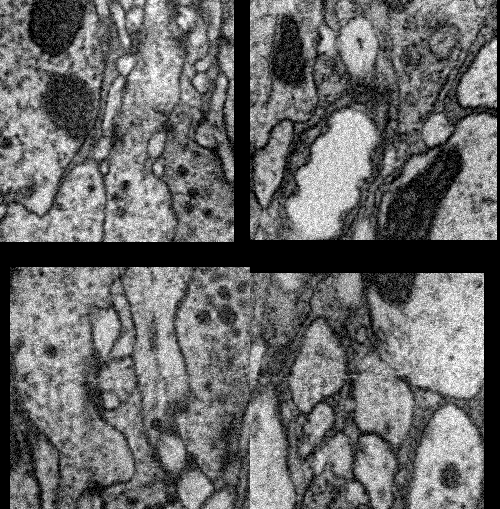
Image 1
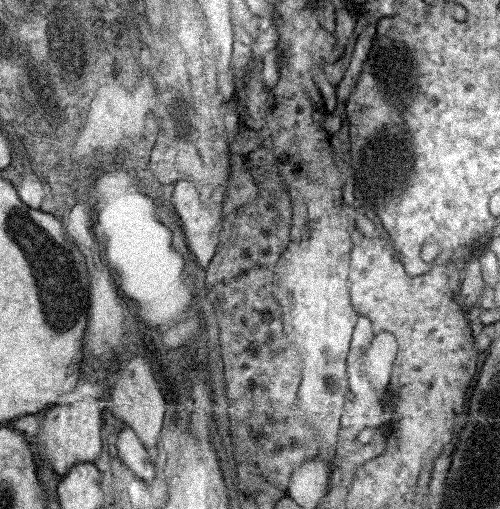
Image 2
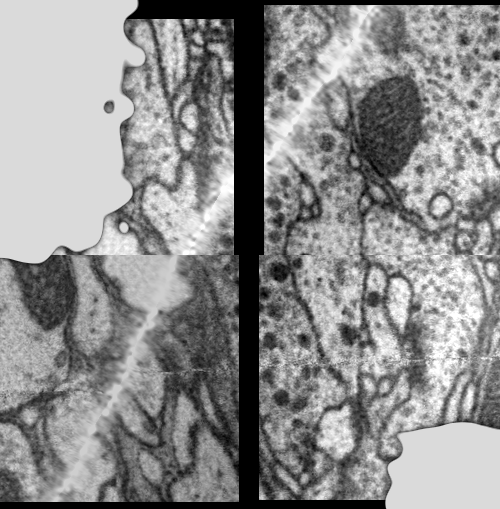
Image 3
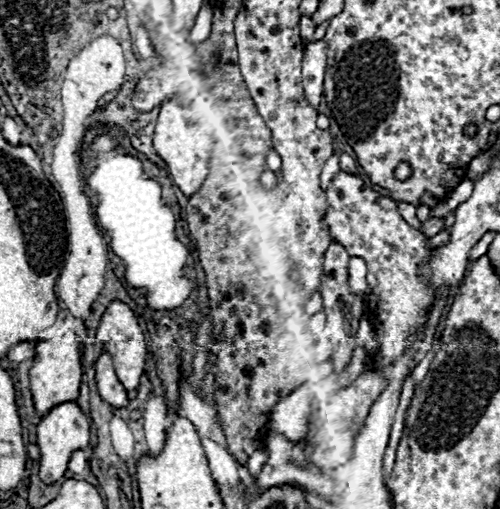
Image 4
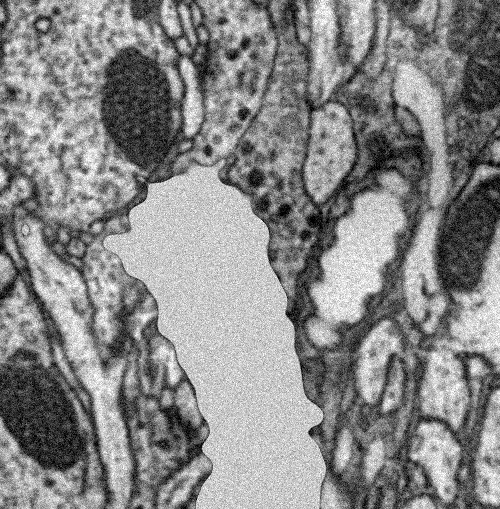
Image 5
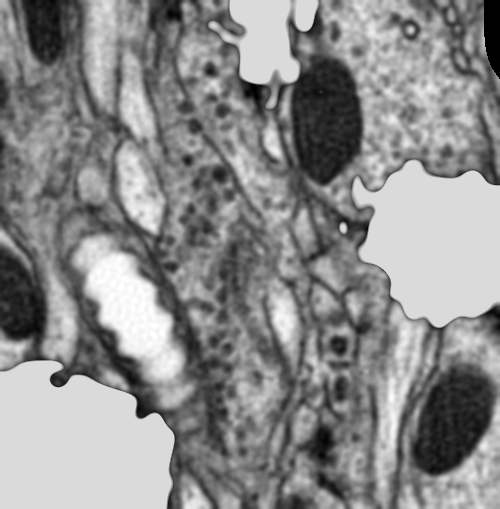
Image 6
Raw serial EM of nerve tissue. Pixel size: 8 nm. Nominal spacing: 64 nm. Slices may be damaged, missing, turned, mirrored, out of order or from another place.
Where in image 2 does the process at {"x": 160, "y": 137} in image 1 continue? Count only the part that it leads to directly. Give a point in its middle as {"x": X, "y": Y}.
{"x": 300, "y": 216}

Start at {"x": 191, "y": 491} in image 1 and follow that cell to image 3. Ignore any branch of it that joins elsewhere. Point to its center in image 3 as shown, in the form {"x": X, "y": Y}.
{"x": 317, "y": 463}

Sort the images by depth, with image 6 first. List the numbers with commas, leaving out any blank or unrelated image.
6, 5, 4, 3, 2, 1

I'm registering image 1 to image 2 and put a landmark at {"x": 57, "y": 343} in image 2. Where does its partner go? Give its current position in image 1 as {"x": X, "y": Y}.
{"x": 396, "y": 316}

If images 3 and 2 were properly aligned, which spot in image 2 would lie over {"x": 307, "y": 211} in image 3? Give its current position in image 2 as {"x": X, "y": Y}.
{"x": 297, "y": 243}

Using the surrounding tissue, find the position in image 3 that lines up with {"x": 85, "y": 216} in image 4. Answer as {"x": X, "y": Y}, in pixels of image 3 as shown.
{"x": 88, "y": 268}

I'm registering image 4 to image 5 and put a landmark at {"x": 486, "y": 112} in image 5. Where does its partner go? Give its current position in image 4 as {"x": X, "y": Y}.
{"x": 25, "y": 97}

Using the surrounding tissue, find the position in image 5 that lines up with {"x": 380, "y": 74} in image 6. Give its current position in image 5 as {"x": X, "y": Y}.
{"x": 77, "y": 66}

